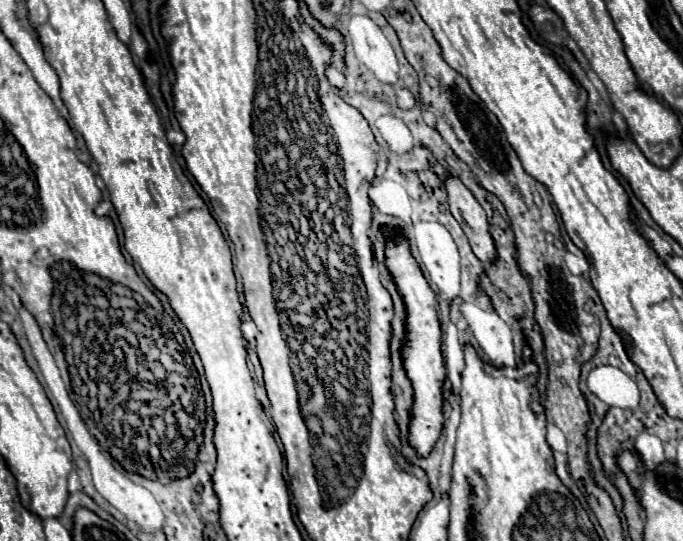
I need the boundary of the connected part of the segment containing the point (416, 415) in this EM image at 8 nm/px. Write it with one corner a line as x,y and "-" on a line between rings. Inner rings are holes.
398,237
394,241
386,243
386,265
398,285
398,291
404,297
408,319
406,319
406,345
402,349
404,357
404,369
414,385
414,409
412,409
412,421
410,421
410,441
416,447
418,455
426,457
442,429
442,383
446,377
446,367
440,353
440,323
438,323
438,305
436,297
424,279
420,267
416,265
408,241
404,237

